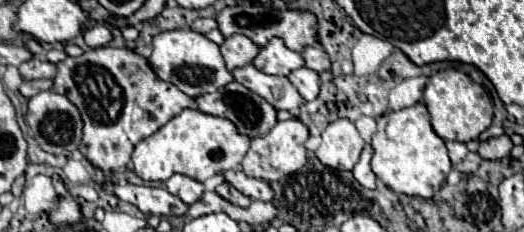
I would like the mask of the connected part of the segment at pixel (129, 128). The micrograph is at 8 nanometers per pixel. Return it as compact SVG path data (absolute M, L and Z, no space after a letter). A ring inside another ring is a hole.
M102 46L76 58L64 58L58 62L56 74L58 82L54 76L52 92L64 94L78 108L84 122L78 150L102 172L126 167L136 142L154 134L182 110L196 108L194 98L180 92L174 84L160 80L148 60L128 48Z

